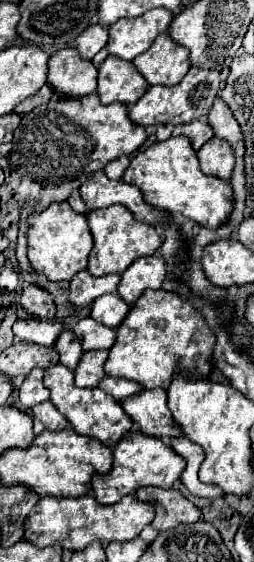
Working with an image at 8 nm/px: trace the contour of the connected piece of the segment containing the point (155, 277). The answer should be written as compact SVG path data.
M158 254L140 258L136 260L136 264L132 264L132 268L128 268L128 272L122 274L118 294L120 298L124 298L126 304L132 306L142 296L144 290L148 288L158 290L166 280L166 274L168 274L168 264Z

